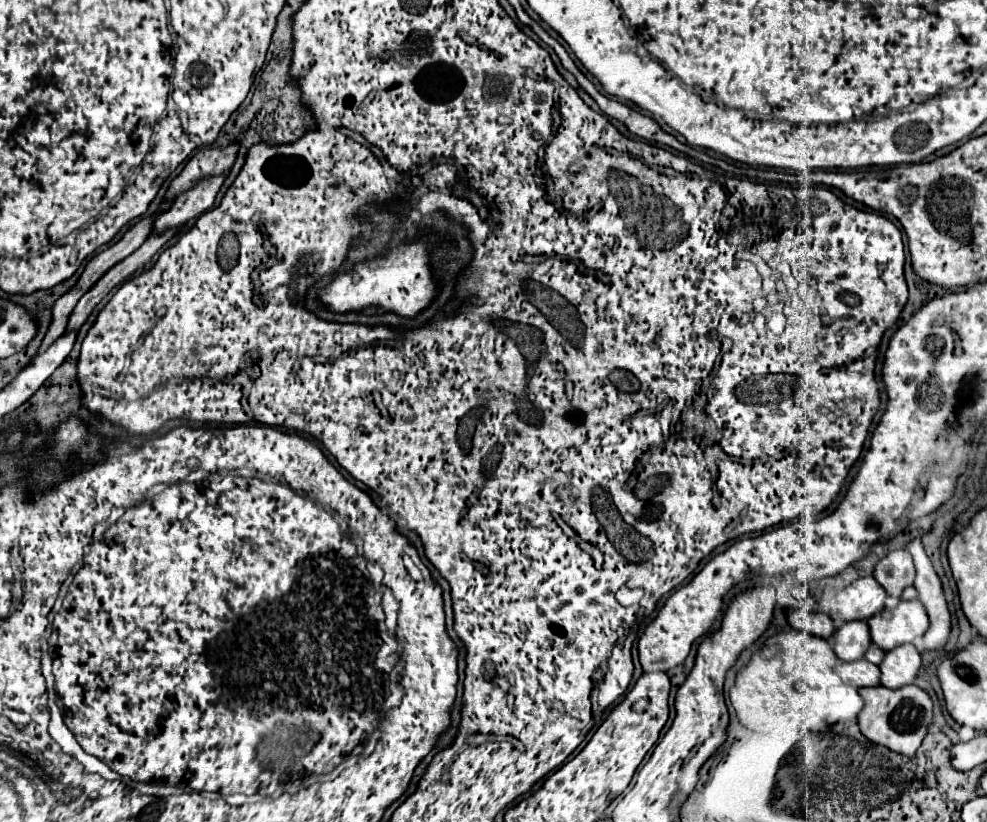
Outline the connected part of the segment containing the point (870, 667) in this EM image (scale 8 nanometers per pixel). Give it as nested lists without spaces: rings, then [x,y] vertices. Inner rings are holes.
[[[866,659],[850,661],[850,663],[838,663],[834,667],[834,673],[846,683],[856,689],[860,687],[876,687],[880,685],[880,671],[874,663],[868,663]]]

